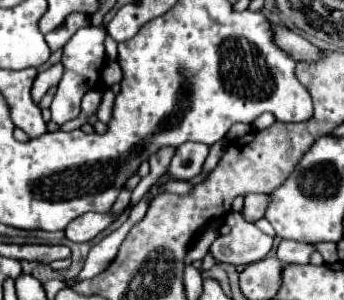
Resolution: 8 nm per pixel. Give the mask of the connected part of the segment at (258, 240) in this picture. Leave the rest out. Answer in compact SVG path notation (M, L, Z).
M240 213L226 215L226 223L232 227L228 235L216 237L210 245L210 253L216 261L230 265L250 265L264 259L272 249L272 237L262 233L256 225L242 221Z

